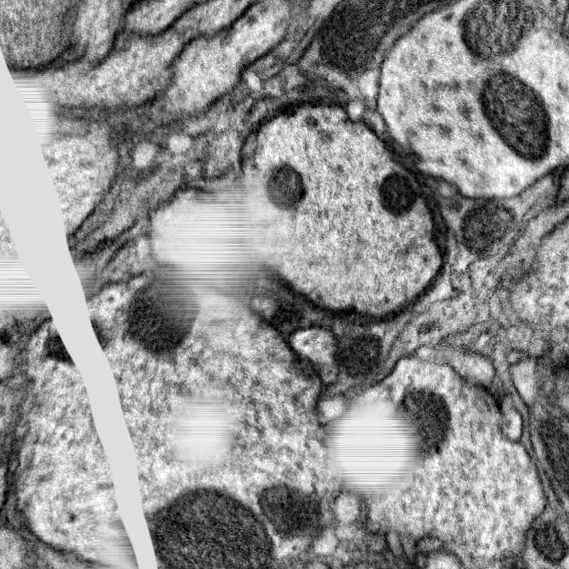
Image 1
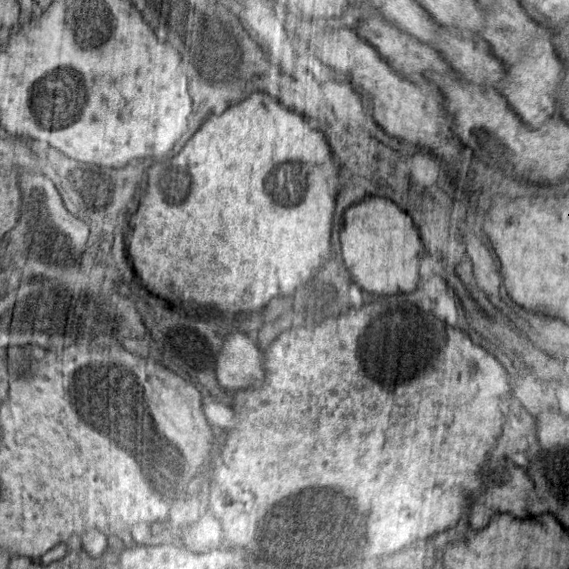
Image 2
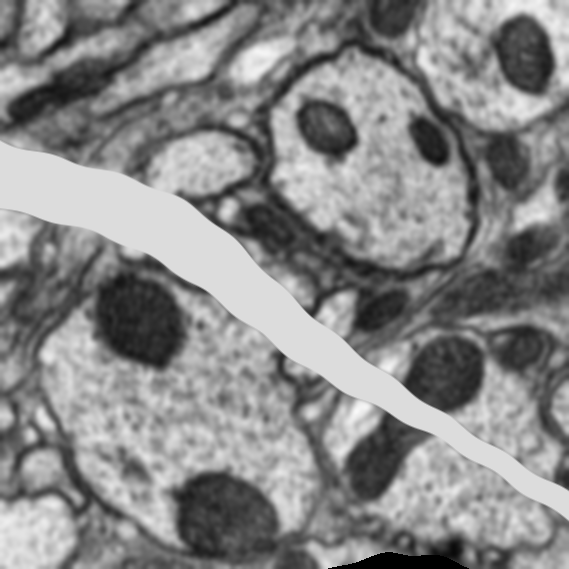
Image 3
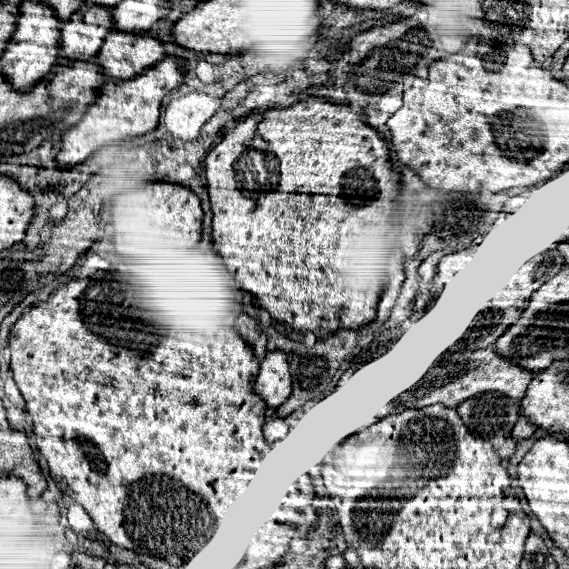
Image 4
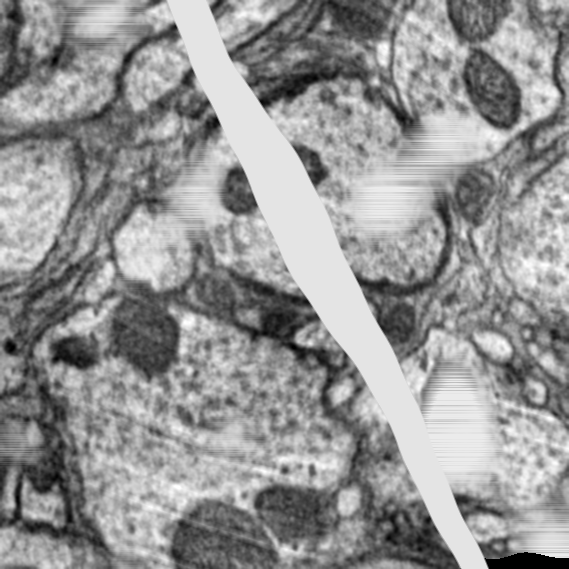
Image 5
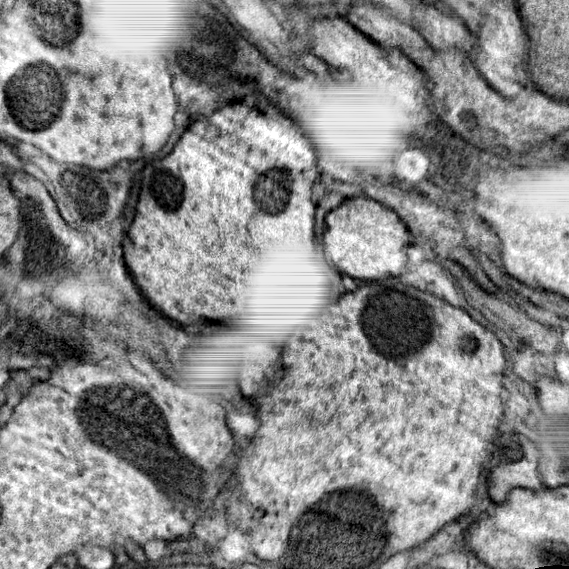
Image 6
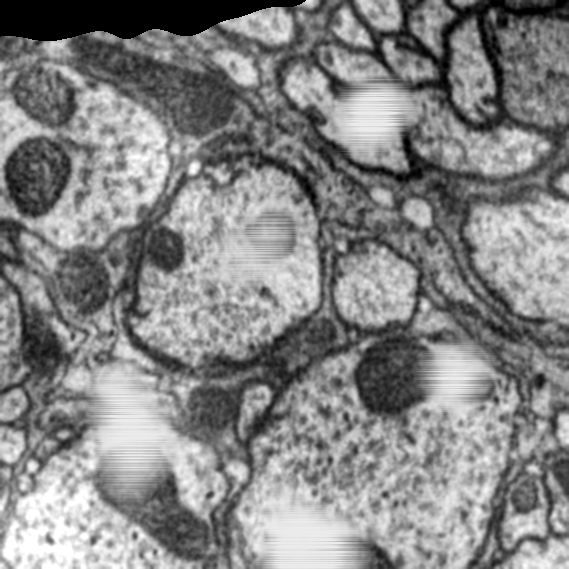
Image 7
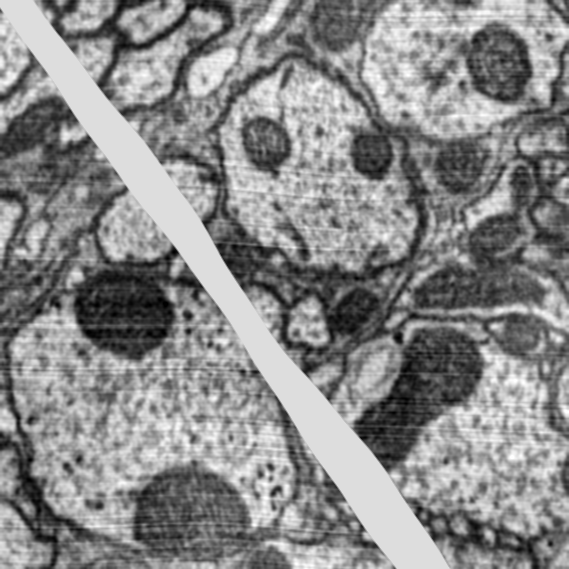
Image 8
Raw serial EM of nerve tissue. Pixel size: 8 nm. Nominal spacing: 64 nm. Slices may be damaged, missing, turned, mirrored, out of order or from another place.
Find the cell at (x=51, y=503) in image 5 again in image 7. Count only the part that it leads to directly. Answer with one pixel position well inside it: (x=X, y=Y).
(x=525, y=512)

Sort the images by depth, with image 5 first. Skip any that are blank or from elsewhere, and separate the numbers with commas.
5, 1, 7, 6, 2, 8, 3, 4

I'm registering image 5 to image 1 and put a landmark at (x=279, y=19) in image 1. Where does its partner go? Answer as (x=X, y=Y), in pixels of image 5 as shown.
(x=269, y=0)

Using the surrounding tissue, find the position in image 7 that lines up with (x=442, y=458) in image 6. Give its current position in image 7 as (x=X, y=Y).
(x=450, y=508)

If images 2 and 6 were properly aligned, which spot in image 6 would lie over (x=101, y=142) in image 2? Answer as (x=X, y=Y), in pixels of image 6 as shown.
(x=87, y=142)

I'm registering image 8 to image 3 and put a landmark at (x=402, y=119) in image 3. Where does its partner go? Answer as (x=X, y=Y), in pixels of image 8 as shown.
(x=338, y=134)

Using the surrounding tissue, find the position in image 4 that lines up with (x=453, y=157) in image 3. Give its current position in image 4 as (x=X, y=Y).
(x=381, y=205)

